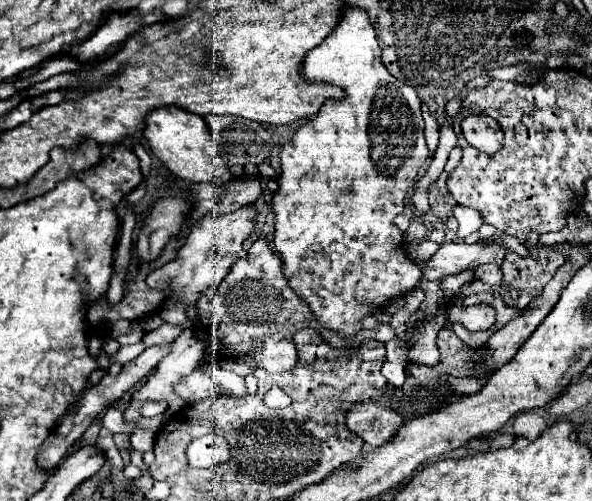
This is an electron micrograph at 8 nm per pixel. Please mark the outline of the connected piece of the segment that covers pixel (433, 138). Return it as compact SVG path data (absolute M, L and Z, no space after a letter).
M423 105L423 119L425 119L425 141L427 141L427 147L429 147L429 157L433 157L437 145L439 145L439 125L437 121L429 115L427 107Z

